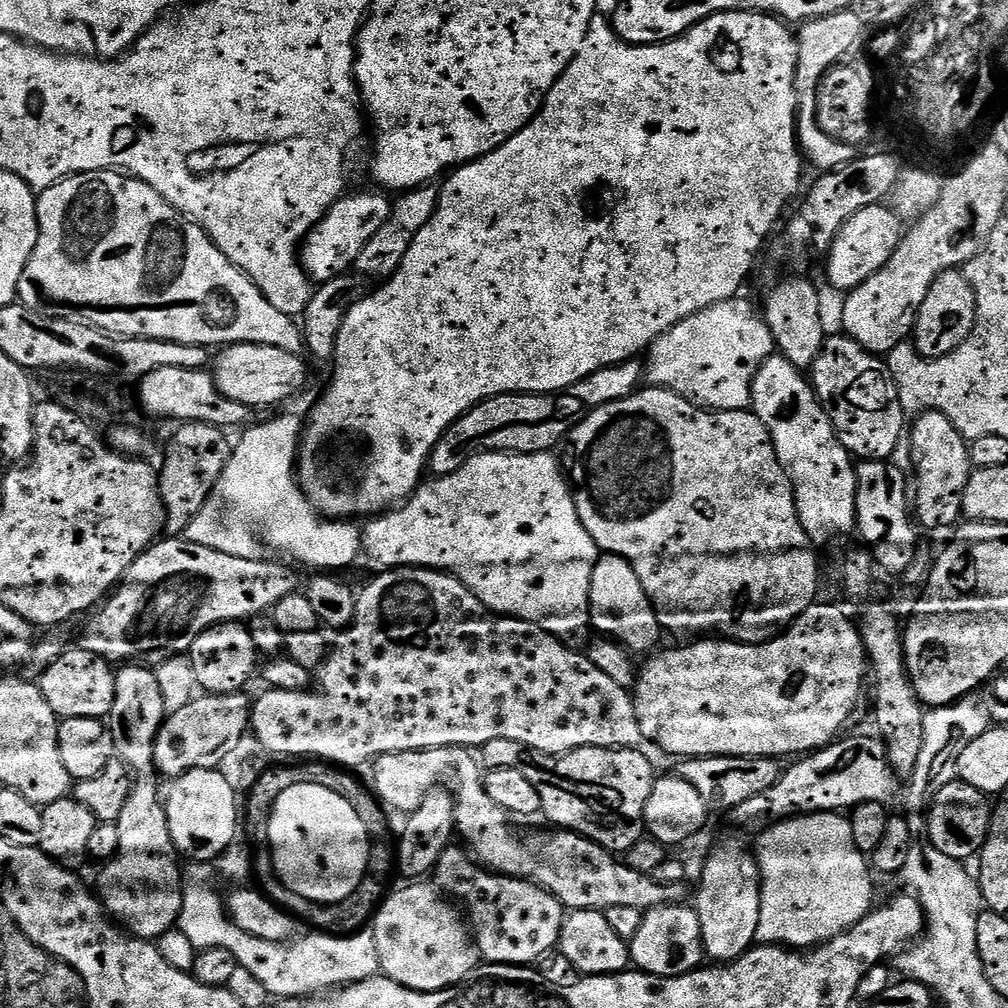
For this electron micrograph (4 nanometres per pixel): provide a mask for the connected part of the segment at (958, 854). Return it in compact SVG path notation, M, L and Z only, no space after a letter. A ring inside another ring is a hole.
M960 779L942 785L928 809L928 840L942 854L950 854L950 858L961 862L979 857L988 840L988 832L992 828L994 815L993 805L983 792L974 790L974 786L964 784ZM989 804L989 805L988 805Z

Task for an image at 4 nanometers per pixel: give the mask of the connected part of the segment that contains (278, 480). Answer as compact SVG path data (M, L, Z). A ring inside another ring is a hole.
M280 416L277 420L268 420L265 424L253 423L247 429L248 433L239 441L235 441L232 454L228 458L228 465L223 474L218 478L218 482L212 488L212 493L208 495L208 501L204 503L204 509L192 519L192 523L188 525L186 538L190 542L198 542L202 546L210 546L216 550L222 550L226 554L234 554L235 556L252 556L260 548L260 536L272 548L281 548L284 552L289 552L296 560L301 560L304 564L316 568L312 570L336 570L332 568L348 568L355 562L359 556L362 556L362 532L359 527L355 528L355 523L349 522L344 518L325 518L314 507L313 501L306 495L305 489L302 487L301 481L298 479L298 445L302 440L302 420L296 416Z

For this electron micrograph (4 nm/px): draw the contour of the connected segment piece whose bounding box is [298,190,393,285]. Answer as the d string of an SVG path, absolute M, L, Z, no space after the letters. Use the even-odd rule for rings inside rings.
M375 191L341 196L336 205L324 215L324 219L302 241L298 252L300 262L317 285L349 275L353 271L358 254L366 250L370 238L374 238L374 234L378 234L378 230L382 230L382 226L386 226L386 222L392 217L393 201L387 200L383 191Z

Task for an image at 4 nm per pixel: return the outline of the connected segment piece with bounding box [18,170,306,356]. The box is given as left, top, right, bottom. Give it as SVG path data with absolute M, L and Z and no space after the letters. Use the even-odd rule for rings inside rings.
M105 170L102 172L80 172L76 176L67 176L65 180L59 180L54 186L50 186L44 192L39 193L36 197L36 217L38 218L38 242L34 246L34 250L30 254L30 258L26 262L26 266L22 270L22 278L18 282L18 300L30 310L41 312L43 316L61 316L62 318L70 318L71 320L81 320L82 322L90 322L94 326L98 326L102 330L110 330L114 334L122 334L123 336L137 336L138 338L158 338L159 340L169 340L170 342L186 342L187 344L202 344L205 346L213 346L212 344L220 344L219 346L227 346L230 344L261 344L262 346L274 346L278 350L286 350L290 354L300 356L305 351L304 329L293 317L282 314L282 310L274 310L274 306L270 306L270 302L266 302L266 298L262 294L262 290L258 290L258 286L254 286L254 282L246 273L238 266L234 266L234 262L230 262L230 258L226 258L226 254L222 254L222 250L212 240L212 237L196 223L183 216L173 204L166 202L166 198L162 198L162 194L158 190L154 190L154 186L150 186L146 182L137 180L131 174L125 174L120 170Z

